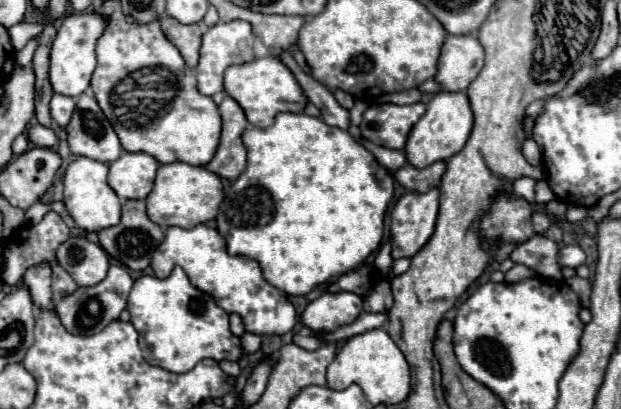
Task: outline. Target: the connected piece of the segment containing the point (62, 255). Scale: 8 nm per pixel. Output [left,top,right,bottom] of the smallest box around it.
[56,238,108,286]

